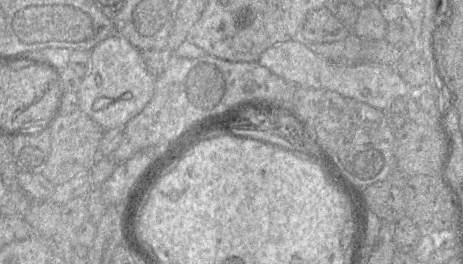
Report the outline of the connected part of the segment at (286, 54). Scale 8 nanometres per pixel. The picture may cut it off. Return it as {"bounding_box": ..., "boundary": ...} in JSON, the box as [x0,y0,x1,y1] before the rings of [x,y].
{"bounding_box":[258,38,415,111],"boundary":[[[293,38],[266,49],[258,63],[297,87],[334,91],[383,111],[388,111],[390,102],[395,98],[415,92],[400,77],[395,67],[372,63],[338,65],[315,54],[301,38]]]}

